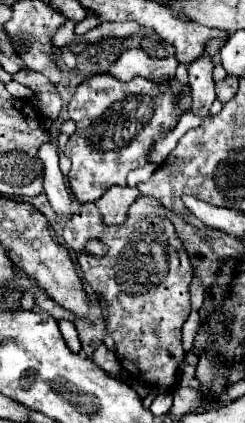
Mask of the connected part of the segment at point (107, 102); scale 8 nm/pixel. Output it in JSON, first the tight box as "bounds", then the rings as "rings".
{"bounds":[64,74,192,202],"rings":[[[96,74],[94,78],[82,82],[68,104],[68,116],[76,122],[76,132],[70,136],[64,148],[64,154],[72,160],[68,180],[76,198],[80,202],[96,202],[110,186],[126,186],[128,172],[148,162],[152,146],[162,136],[168,136],[174,130],[178,118],[188,110],[192,110],[190,86],[180,84],[176,78],[172,78],[170,82],[154,82],[136,76],[130,82],[122,82],[118,78],[112,78],[110,74]]]}

